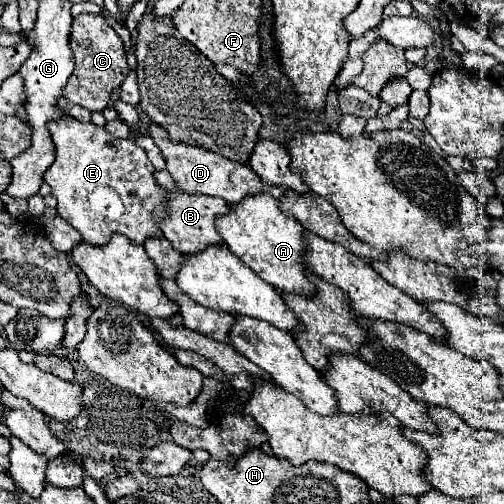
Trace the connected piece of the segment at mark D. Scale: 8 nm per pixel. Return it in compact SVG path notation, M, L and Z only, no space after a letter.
M149 124L149 132L151 132L151 138L157 142L157 146L161 148L161 154L165 156L165 162L167 162L167 170L177 180L181 190L185 190L189 194L219 196L225 202L229 202L231 206L239 204L245 196L253 196L253 194L261 194L261 192L271 194L275 200L281 200L283 188L261 184L261 178L253 172L253 168L239 164L239 162L233 162L233 160L225 160L223 156L209 152L209 150L203 150L203 148L197 148L197 146L171 142L167 132L157 124Z

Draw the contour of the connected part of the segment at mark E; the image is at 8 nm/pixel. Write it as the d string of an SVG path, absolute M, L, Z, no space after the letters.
M67 114L57 122L49 122L49 130L55 144L55 162L47 170L45 182L59 202L59 216L79 230L85 242L105 246L113 234L123 234L133 244L163 238L153 216L165 212L169 192L157 184L155 168L143 148L137 148L129 138L119 140L105 128L93 122L83 124Z

